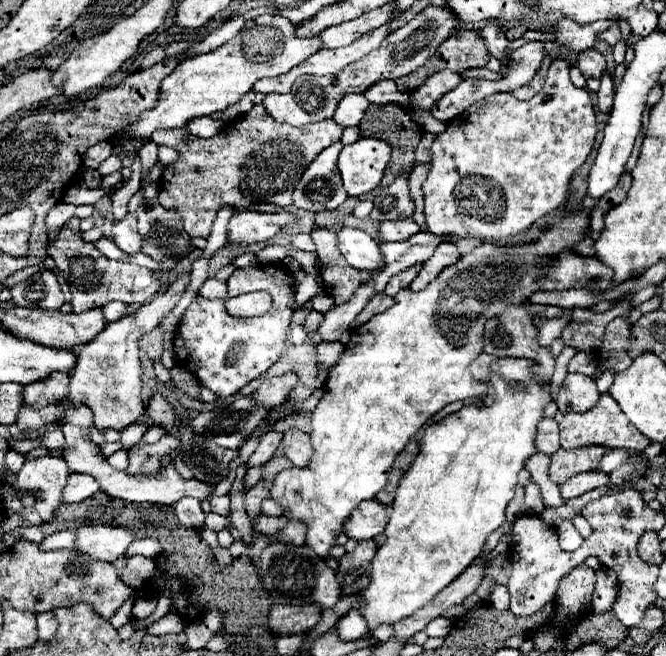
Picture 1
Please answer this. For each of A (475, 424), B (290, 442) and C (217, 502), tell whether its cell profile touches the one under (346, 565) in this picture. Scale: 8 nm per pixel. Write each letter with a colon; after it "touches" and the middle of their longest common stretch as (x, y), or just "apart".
A: touches (371, 569)
B: apart
C: apart

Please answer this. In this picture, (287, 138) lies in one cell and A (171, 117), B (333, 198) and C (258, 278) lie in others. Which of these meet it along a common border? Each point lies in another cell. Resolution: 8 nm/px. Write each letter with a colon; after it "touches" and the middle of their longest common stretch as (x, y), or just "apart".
A: touches (165, 128)
B: touches (308, 166)
C: apart

